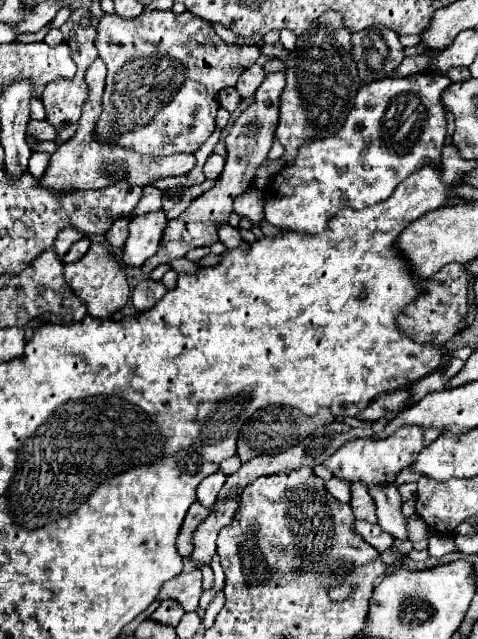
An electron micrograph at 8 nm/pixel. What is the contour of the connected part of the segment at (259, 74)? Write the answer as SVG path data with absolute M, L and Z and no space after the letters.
M255 63L255 65L251 65L251 67L249 67L241 77L239 77L239 81L237 81L237 85L235 85L237 93L239 93L243 99L253 97L263 77L265 77L263 67L261 67L261 65L257 65L257 63Z

